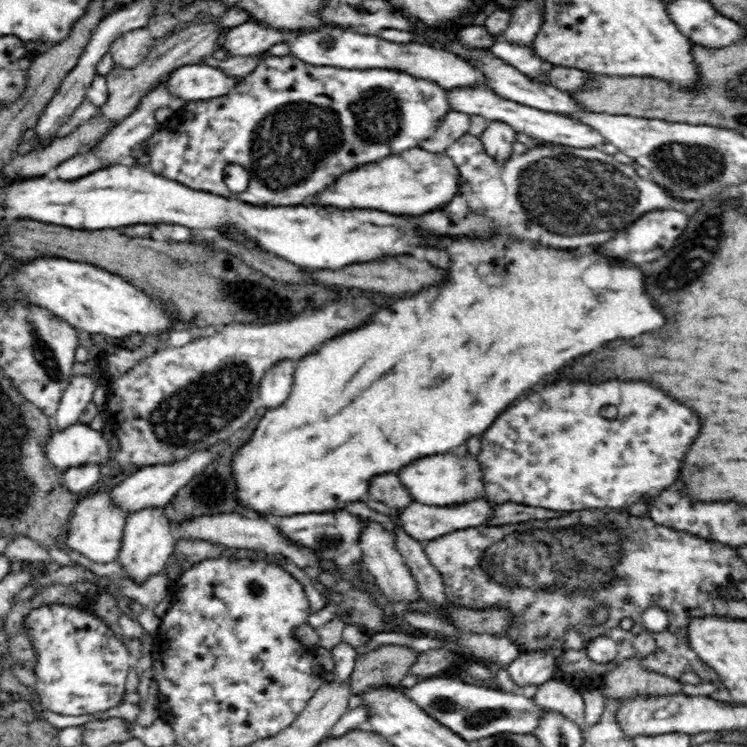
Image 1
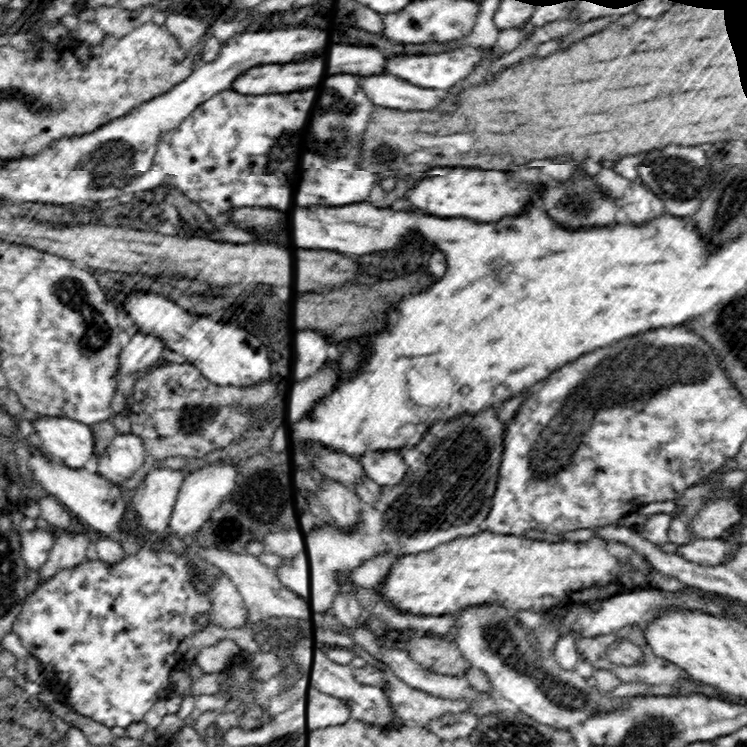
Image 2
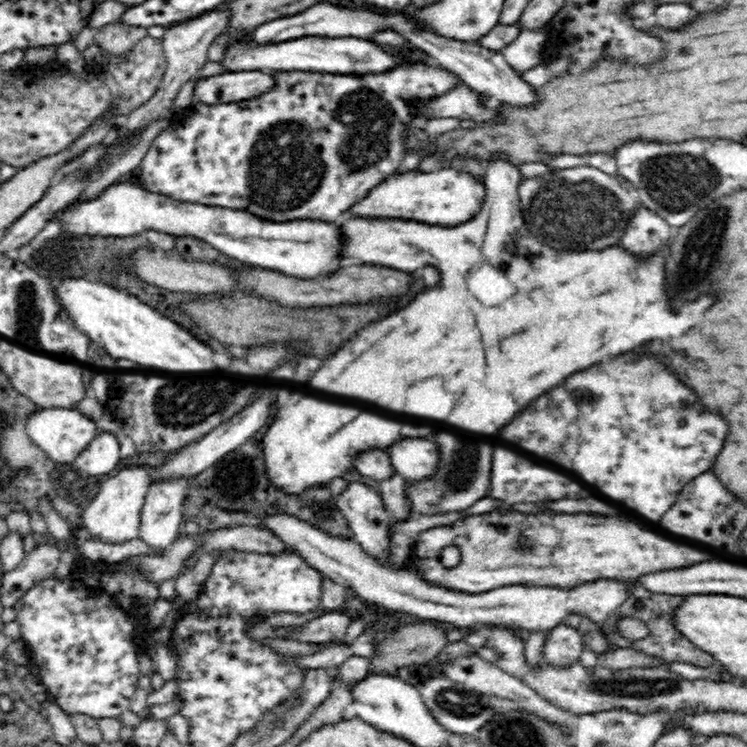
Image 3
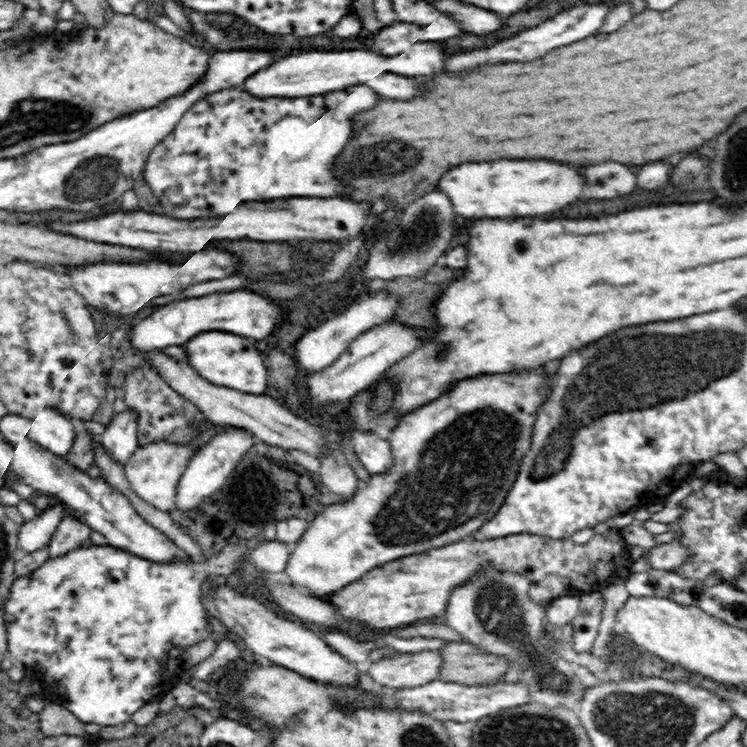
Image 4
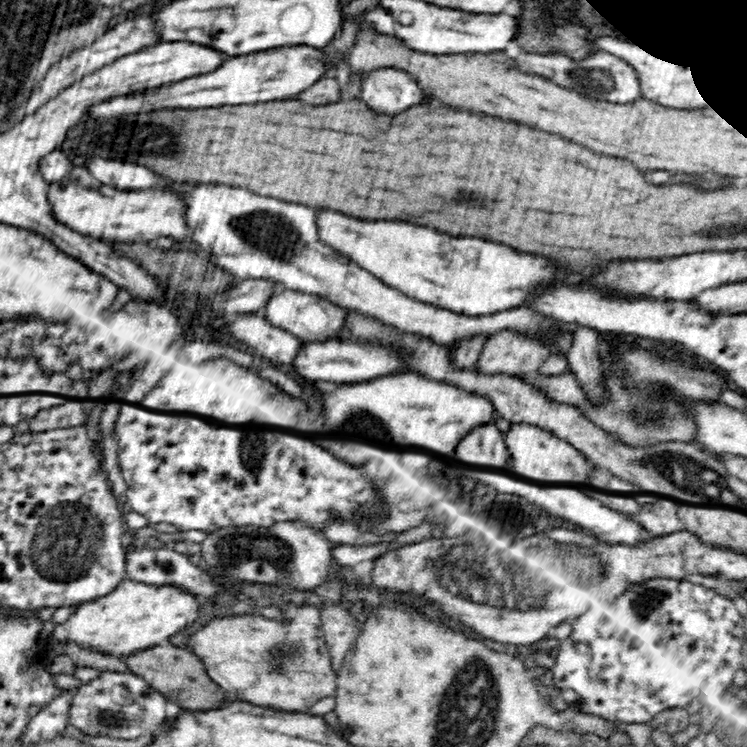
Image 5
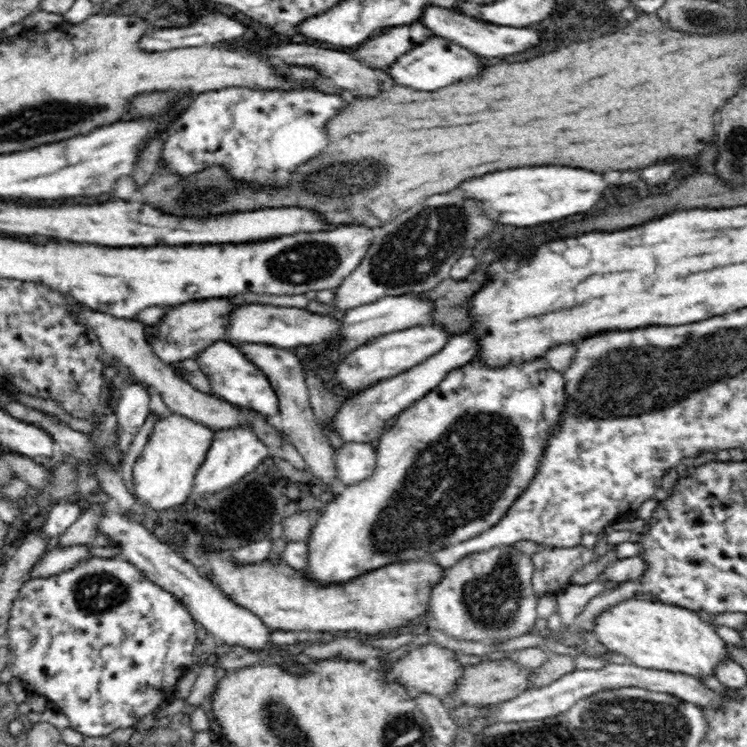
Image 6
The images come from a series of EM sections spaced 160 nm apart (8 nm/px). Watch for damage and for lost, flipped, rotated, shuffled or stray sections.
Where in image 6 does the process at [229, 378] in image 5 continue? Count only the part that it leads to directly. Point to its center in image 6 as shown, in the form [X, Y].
[455, 462]

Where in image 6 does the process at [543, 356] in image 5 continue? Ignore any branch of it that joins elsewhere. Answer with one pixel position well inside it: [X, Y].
[296, 418]

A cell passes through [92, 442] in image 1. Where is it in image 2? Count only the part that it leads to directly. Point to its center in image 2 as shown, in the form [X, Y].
[68, 443]

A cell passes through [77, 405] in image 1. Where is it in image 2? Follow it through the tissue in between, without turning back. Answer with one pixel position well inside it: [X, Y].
[143, 351]

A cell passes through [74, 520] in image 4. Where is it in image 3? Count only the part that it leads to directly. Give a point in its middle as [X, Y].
[43, 561]

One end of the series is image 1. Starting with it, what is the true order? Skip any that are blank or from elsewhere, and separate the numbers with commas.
1, 3, 2, 4, 6, 5

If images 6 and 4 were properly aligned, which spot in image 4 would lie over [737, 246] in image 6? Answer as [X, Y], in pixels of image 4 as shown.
[743, 239]

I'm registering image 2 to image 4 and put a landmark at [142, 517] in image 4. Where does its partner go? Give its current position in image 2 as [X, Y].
[155, 524]

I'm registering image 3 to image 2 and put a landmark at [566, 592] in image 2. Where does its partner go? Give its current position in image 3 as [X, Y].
[570, 574]

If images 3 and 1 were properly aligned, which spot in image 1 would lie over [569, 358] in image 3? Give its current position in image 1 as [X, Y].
[573, 344]

